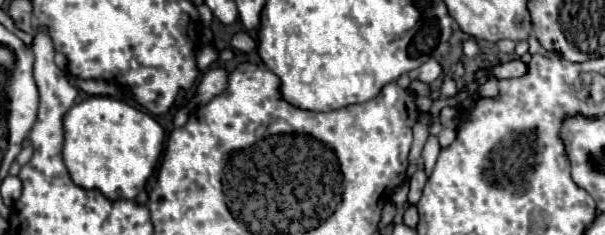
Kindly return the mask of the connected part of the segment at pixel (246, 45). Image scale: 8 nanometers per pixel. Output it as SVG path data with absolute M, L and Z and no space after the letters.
M237 32L233 38L231 38L231 46L241 50L241 52L251 52L255 48L255 38L247 32Z

